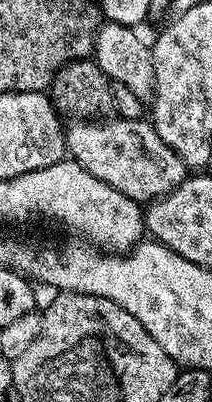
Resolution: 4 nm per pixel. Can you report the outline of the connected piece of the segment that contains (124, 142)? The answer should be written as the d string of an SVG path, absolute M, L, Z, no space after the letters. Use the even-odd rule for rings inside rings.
M113 116L108 120L73 120L70 123L64 127L68 157L135 202L148 204L154 198L163 198L187 177L185 161L163 144L152 121L144 117L127 120Z

